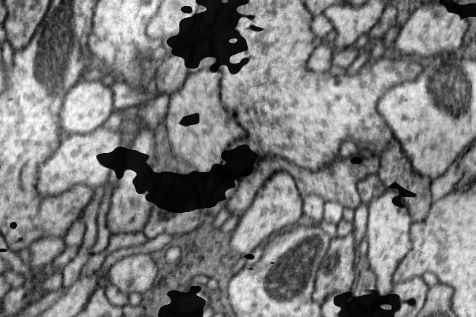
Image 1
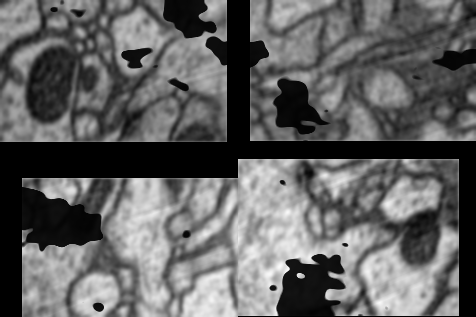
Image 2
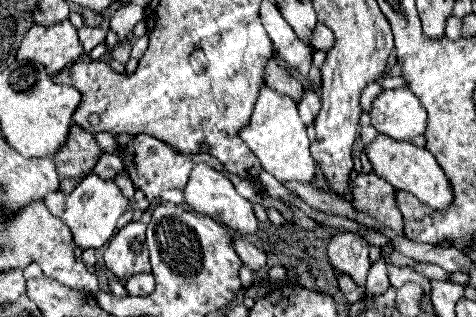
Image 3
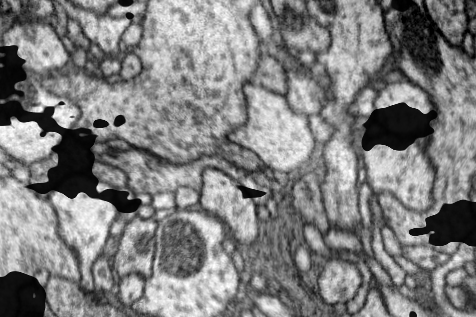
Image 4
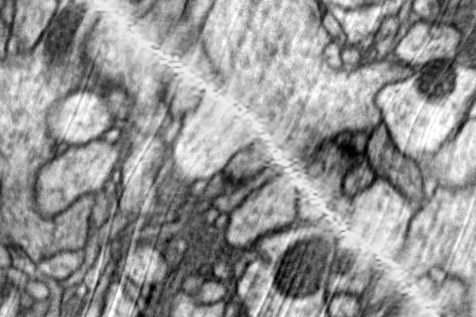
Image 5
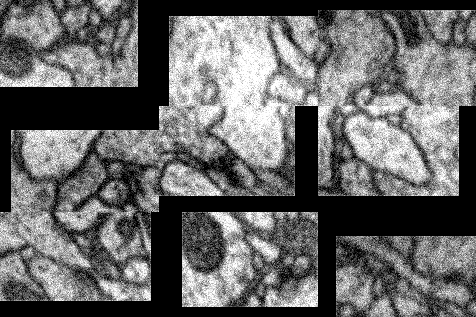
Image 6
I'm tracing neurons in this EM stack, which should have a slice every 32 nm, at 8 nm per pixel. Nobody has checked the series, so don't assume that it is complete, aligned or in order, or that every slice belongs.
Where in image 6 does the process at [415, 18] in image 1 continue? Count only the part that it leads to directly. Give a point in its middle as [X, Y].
[36, 25]

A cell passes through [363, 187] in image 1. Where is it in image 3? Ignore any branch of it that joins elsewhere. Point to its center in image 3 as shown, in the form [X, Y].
[109, 166]

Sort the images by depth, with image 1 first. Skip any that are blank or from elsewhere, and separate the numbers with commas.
1, 4, 5, 2, 6, 3

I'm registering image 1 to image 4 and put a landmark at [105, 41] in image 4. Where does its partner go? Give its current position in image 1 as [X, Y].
[353, 29]

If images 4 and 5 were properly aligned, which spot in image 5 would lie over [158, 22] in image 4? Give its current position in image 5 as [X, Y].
[304, 10]

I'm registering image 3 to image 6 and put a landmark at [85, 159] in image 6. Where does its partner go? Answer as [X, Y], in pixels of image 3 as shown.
[71, 135]

